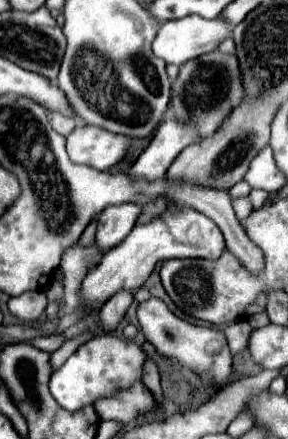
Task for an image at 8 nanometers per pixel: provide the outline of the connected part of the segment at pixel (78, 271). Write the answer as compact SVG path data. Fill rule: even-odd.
M78 244L74 248L68 248L64 252L60 268L64 270L64 302L68 308L76 308L76 286L80 286L80 278L90 270L90 266L96 266L100 262L100 252L94 246L80 248Z

